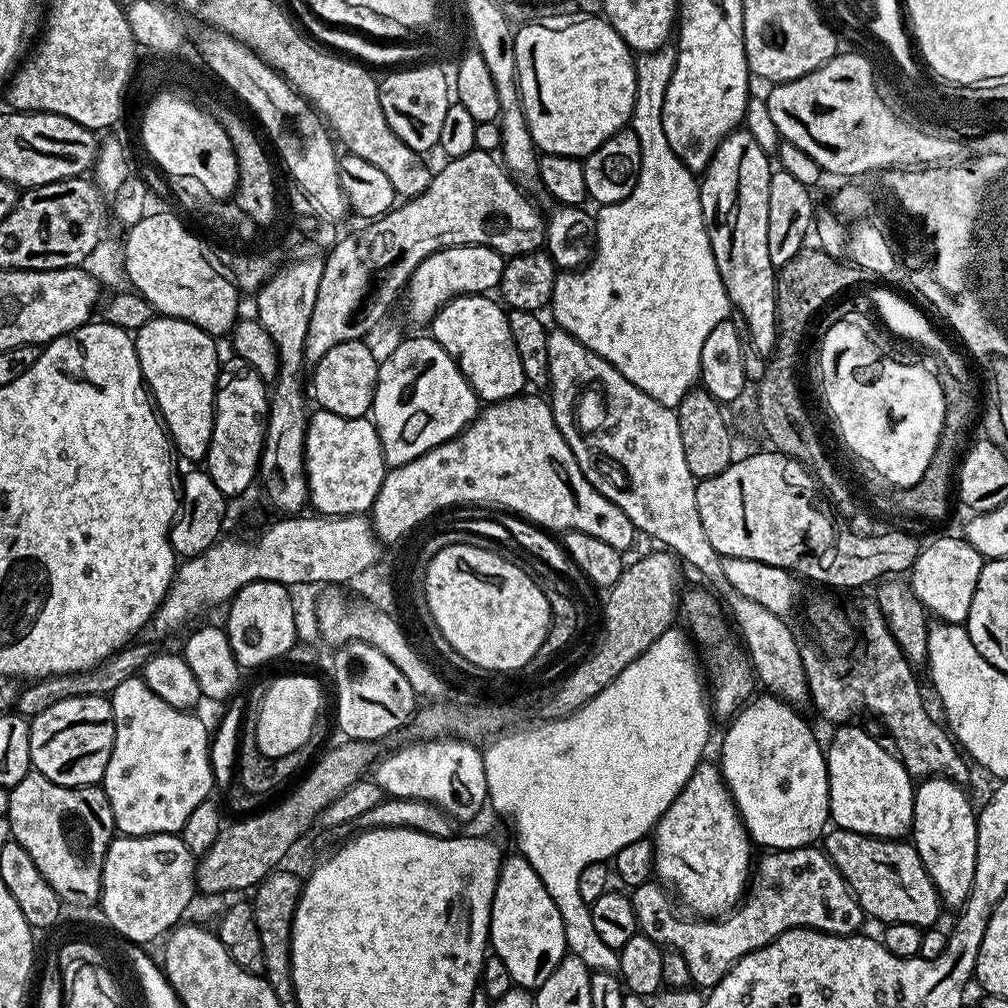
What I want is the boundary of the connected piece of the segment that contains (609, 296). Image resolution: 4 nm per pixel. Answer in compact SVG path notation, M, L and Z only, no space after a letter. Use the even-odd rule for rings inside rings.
M672 46L659 48L657 52L646 52L635 57L636 62L636 101L630 121L630 131L635 134L640 143L640 153L642 162L640 163L640 177L634 186L634 190L626 198L622 198L616 204L605 204L595 213L596 221L596 251L592 254L592 259L582 268L575 270L564 270L556 277L553 284L553 294L550 303L550 311L556 319L555 327L562 332L568 332L582 346L594 350L606 362L613 364L619 372L638 390L650 394L658 402L662 402L668 408L676 408L687 392L692 391L694 385L700 379L700 359L702 358L702 342L710 338L710 334L725 323L724 320L730 313L730 301L726 294L726 286L720 277L718 266L714 262L714 254L710 246L708 231L704 225L704 215L702 214L702 202L700 201L700 186L697 177L683 164L678 154L670 148L670 143L666 140L666 134L662 128L662 102L666 102L666 86L670 86L670 78L676 69L676 49Z

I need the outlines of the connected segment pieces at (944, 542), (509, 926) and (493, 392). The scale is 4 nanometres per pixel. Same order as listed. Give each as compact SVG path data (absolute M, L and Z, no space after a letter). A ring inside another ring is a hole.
M940 536L924 544L910 571L910 585L918 602L925 612L936 615L945 625L963 625L967 621L970 602L974 602L974 590L978 586L978 574L982 574L986 563L985 556L974 550L968 539L957 536Z
M515 854L503 861L500 866L500 879L496 881L496 893L492 899L492 921L488 927L491 951L504 963L506 970L510 970L513 985L524 990L535 990L554 974L554 970L564 961L568 943L564 933L562 914L550 898L542 878L530 866L530 862L523 854Z
M488 294L458 295L443 304L430 321L432 339L452 355L468 385L484 402L509 400L526 384L505 309L499 303L496 305L492 298Z

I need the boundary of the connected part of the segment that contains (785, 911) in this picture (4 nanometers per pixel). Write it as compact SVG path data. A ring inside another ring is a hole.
M809 846L807 848L786 848L783 850L768 850L763 853L765 856L761 858L760 865L758 863L751 869L750 883L746 889L746 895L743 897L742 903L731 914L725 915L723 918L693 918L691 915L685 914L678 907L677 901L667 896L665 885L660 882L649 882L640 884L637 888L631 889L630 899L634 906L634 914L636 915L636 927L651 943L659 946L664 950L671 950L682 954L682 958L686 958L686 966L690 966L690 974L692 975L692 984L700 990L711 990L718 982L722 982L724 975L736 965L743 956L750 954L754 950L758 950L762 946L766 946L775 936L781 936L784 932L789 932L792 928L815 928L818 932L827 932L829 936L854 936L861 931L860 928L866 921L866 913L860 909L860 904L856 901L856 895L848 889L847 882L842 878L842 874L832 865L830 857L819 847Z

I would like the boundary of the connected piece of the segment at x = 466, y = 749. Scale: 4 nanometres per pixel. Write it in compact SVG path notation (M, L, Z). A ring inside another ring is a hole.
M455 738L408 743L412 744L390 753L375 765L374 781L384 794L401 800L425 800L436 804L457 822L472 820L486 808L488 787L484 754L475 743Z

